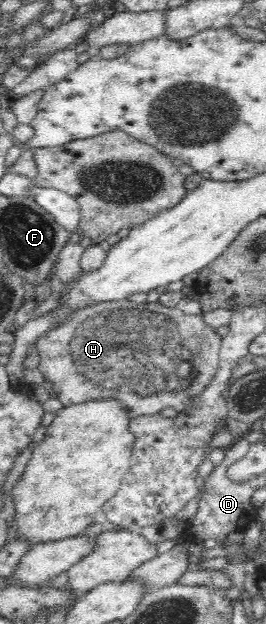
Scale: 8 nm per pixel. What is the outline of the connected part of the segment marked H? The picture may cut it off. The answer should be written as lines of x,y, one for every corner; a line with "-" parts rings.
112,300
107,302
98,302
85,308
77,309
66,321
51,327
36,340
37,354
40,356
38,369
43,373
47,381
53,383
55,396
61,401
64,407
72,404
81,404
85,401
97,399
117,399
121,400
129,418
135,418
139,415
157,414
163,408
171,407
179,412
185,407
192,405
192,400
198,397
211,384
215,378
216,370
219,364
221,335
217,334
217,328
210,327
203,320
203,313
198,315
189,315
181,311
178,307
163,306
159,301
150,303
139,303
123,300

